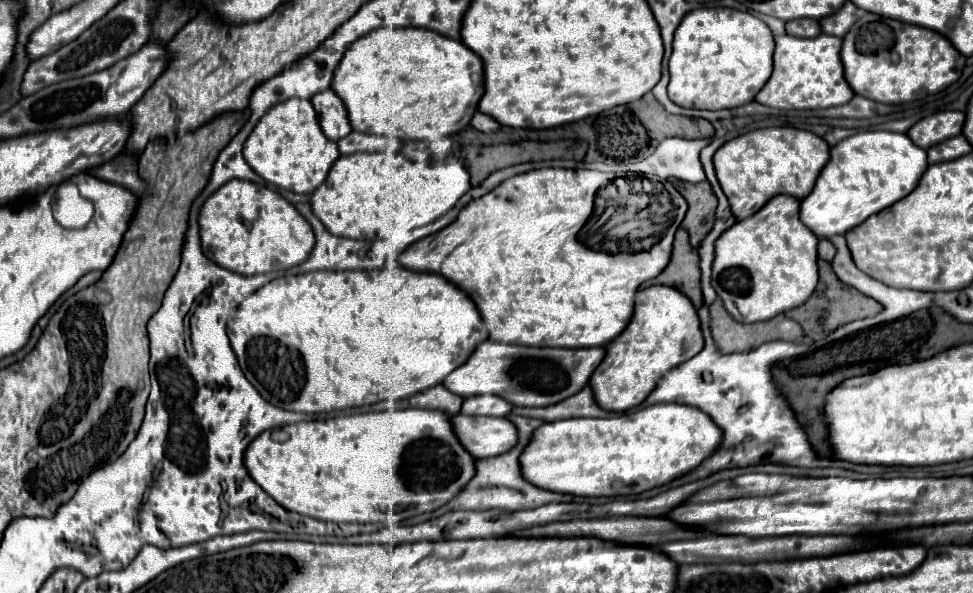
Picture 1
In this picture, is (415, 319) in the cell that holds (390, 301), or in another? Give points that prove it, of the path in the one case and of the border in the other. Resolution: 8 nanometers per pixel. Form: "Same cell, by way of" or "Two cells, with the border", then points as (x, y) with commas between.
Same cell, by way of (396, 316)

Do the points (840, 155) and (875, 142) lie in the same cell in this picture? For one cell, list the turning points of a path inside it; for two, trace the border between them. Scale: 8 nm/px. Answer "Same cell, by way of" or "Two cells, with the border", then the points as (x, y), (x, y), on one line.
Same cell, by way of (855, 141)

